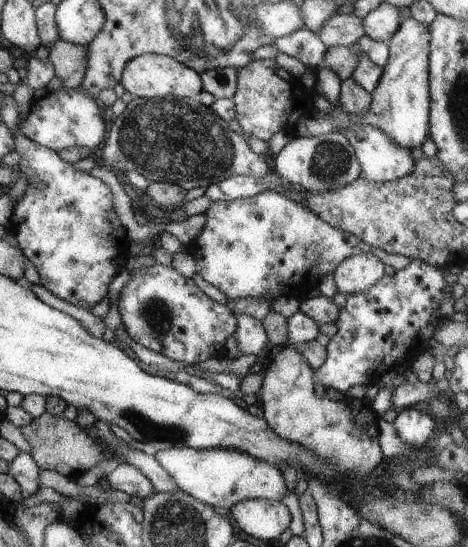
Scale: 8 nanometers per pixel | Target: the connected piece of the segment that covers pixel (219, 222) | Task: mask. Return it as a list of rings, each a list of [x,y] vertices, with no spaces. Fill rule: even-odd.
[[[268,189],[253,197],[233,201],[214,201],[206,215],[206,224],[200,235],[188,244],[189,253],[195,258],[196,272],[214,288],[224,292],[227,298],[260,298],[274,302],[280,296],[295,296],[295,292],[304,288],[317,287],[322,276],[332,274],[336,267],[347,258],[358,253],[370,253],[377,256],[386,266],[399,271],[406,268],[411,260],[404,255],[387,253],[385,250],[370,246],[356,236],[338,230],[324,222],[306,205],[289,199],[282,193]]]

